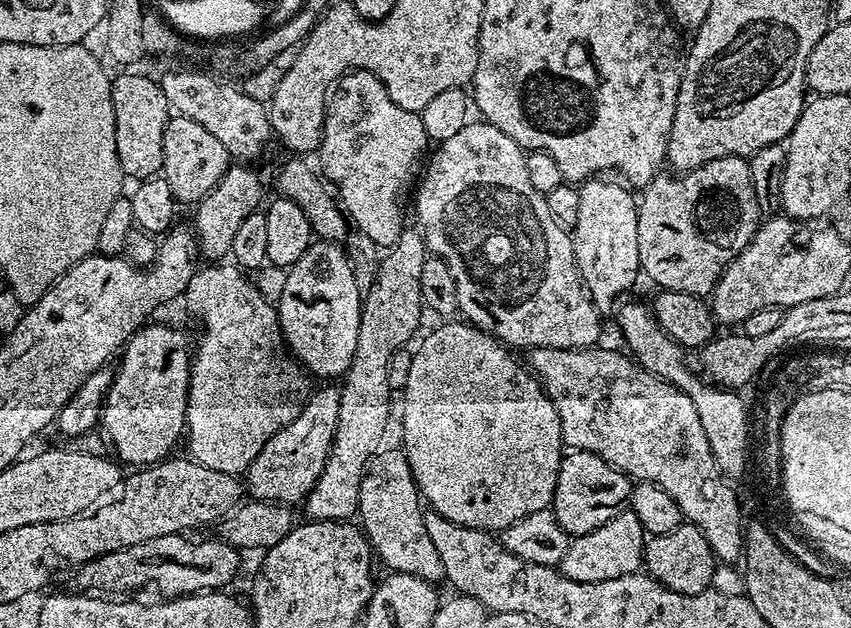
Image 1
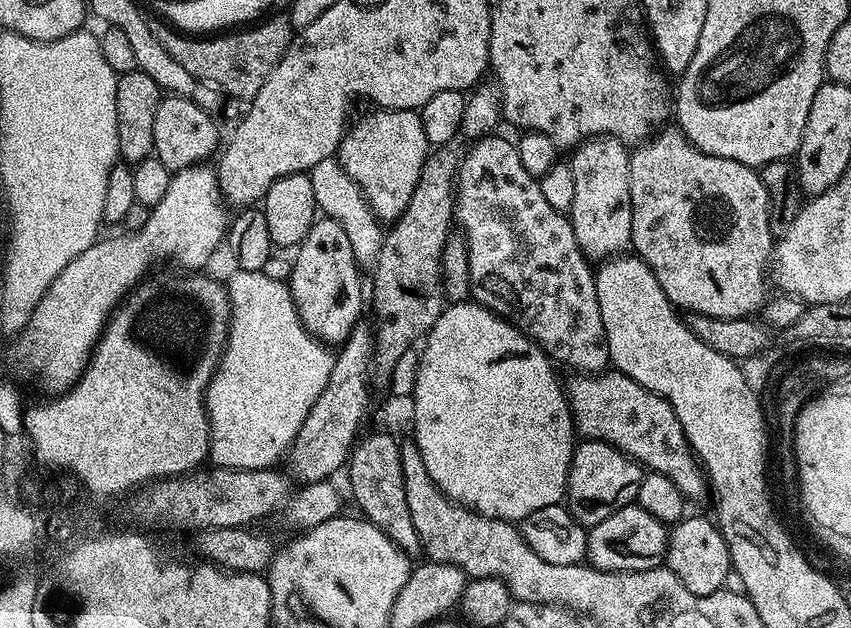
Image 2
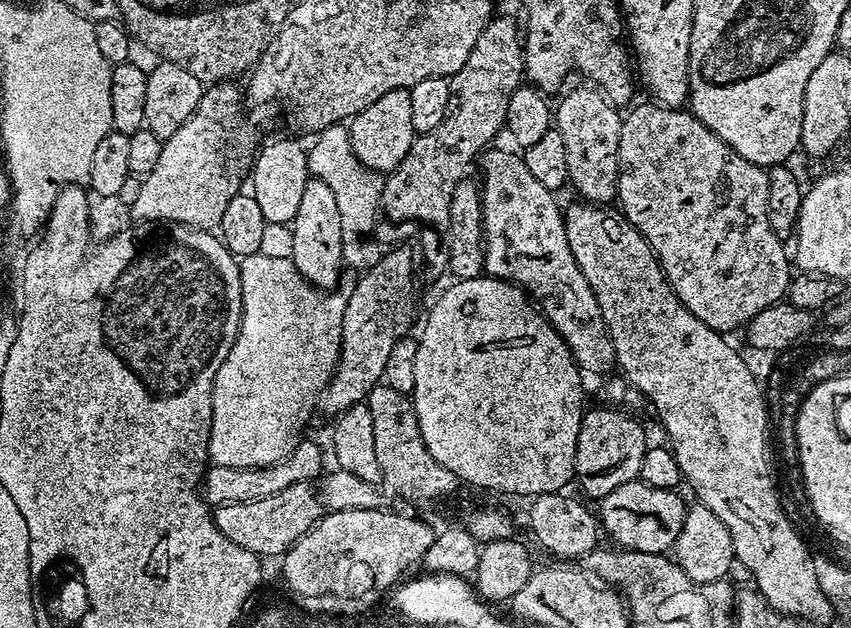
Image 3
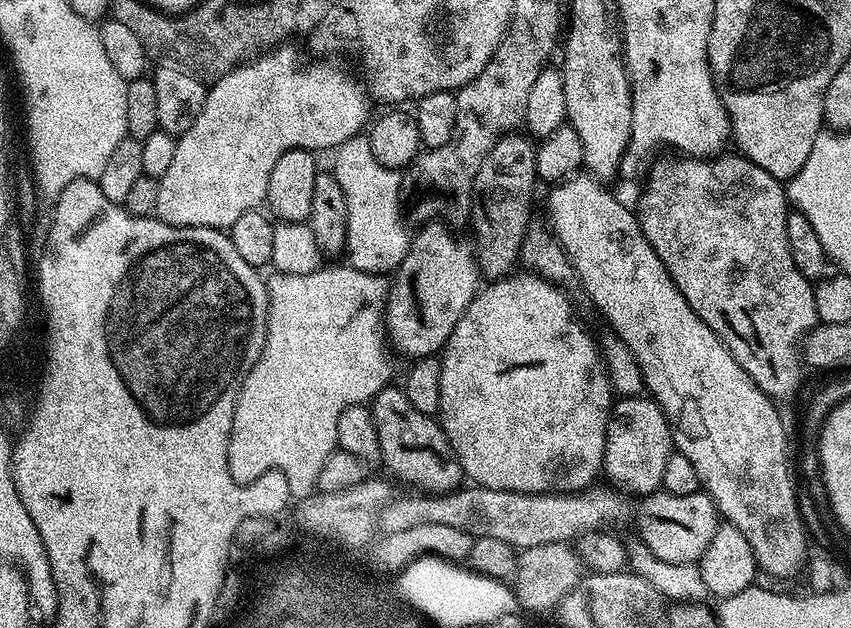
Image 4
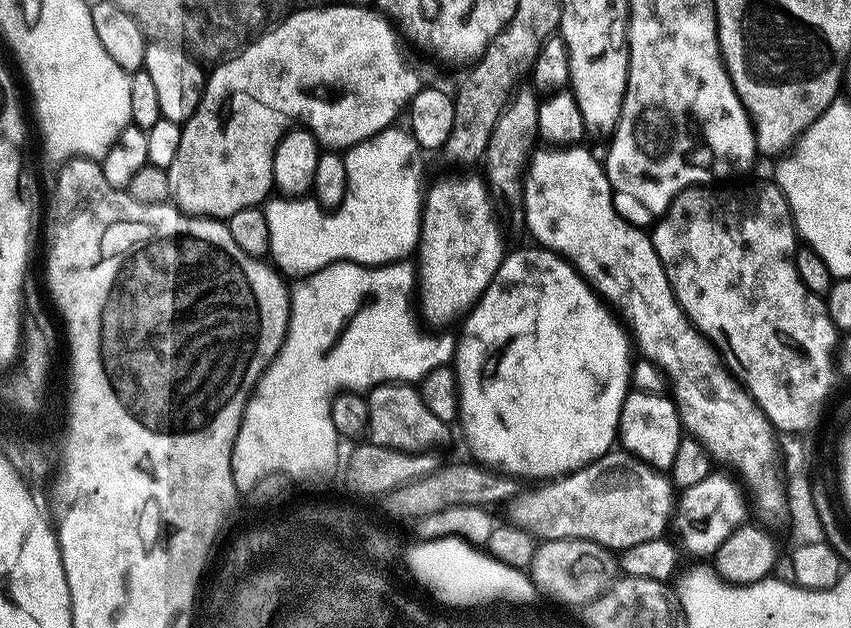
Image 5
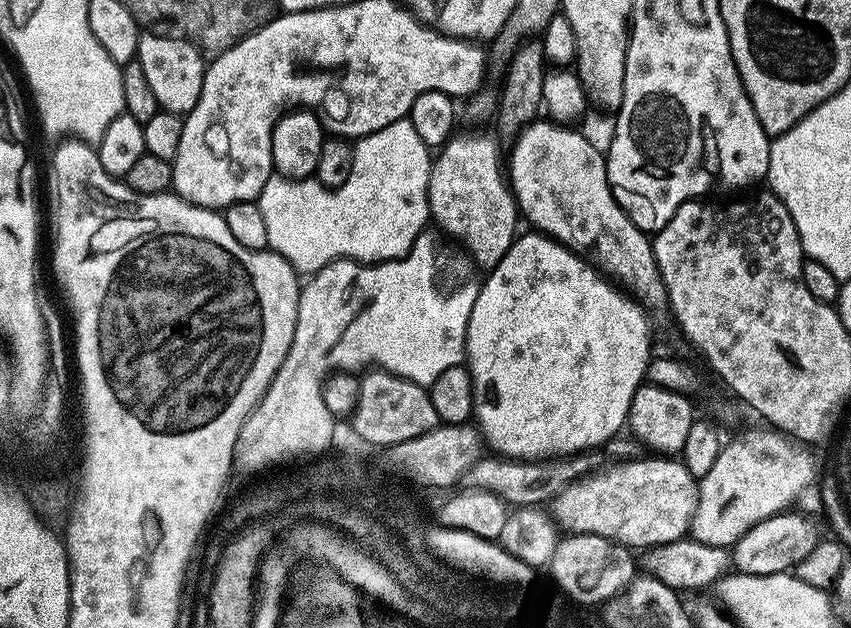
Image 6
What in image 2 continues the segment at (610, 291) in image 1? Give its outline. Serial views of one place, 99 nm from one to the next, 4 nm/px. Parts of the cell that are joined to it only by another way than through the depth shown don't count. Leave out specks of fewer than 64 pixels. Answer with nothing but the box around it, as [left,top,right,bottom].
[570,136,632,258]

